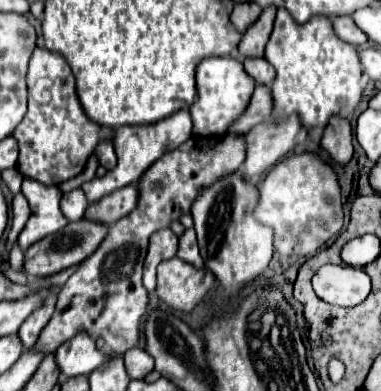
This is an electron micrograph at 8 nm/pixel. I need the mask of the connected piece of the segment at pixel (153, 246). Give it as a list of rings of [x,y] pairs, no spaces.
[[[159,230],[155,236],[151,236],[149,242],[149,254],[145,258],[143,266],[143,286],[147,290],[155,290],[155,270],[163,260],[175,258],[179,248],[179,238],[171,230]]]

